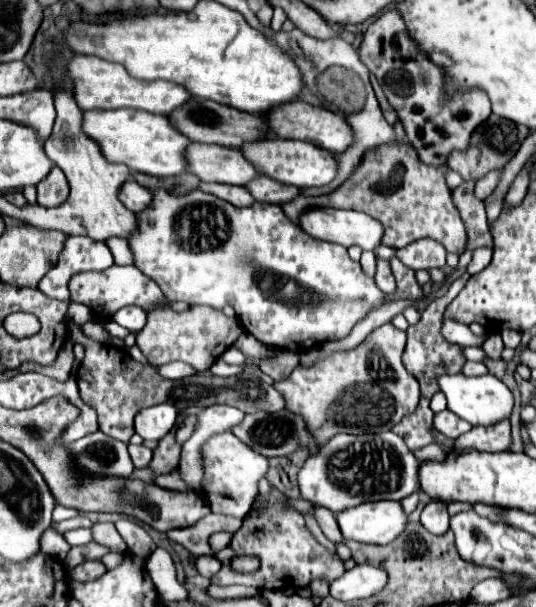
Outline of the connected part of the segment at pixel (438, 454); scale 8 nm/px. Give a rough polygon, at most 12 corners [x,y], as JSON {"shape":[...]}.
{"shape":[[437,444],[415,450],[419,462],[441,460],[445,456]]}

